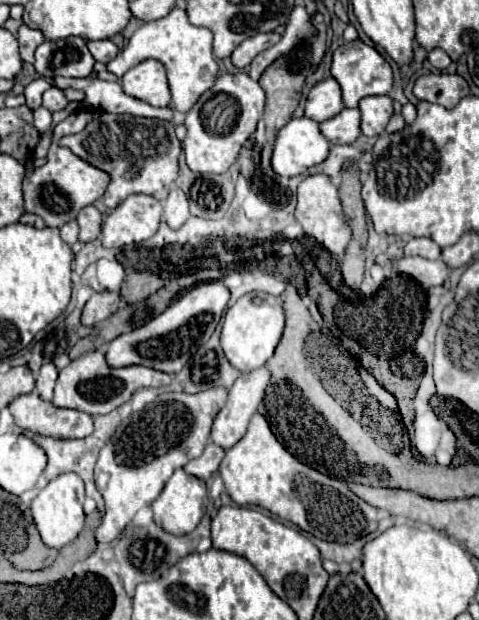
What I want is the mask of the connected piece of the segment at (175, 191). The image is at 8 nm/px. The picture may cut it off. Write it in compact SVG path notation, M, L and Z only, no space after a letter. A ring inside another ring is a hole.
M173 187L163 201L163 219L171 229L179 229L189 219L189 203L179 187Z

